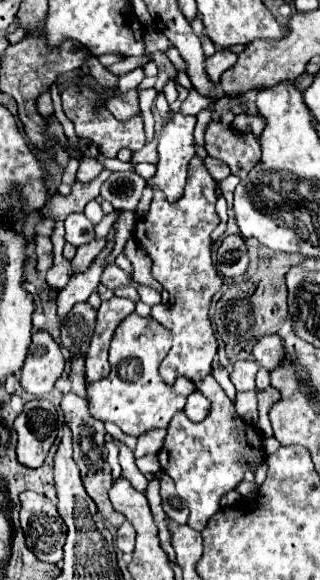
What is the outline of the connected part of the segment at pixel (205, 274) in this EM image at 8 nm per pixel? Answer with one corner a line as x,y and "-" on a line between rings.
194,156
188,168
188,182
184,194
176,202
168,202
164,192
156,190
150,212
136,222
134,238
152,258
152,276
170,294
172,312
172,334
174,344
160,364
160,378
172,386
176,378
184,376
192,382
202,380
211,373
212,360
216,356
216,336
210,326
208,308
212,296
220,290
222,278
212,264
212,230
220,224
214,210
216,204
216,182
204,166
200,156

